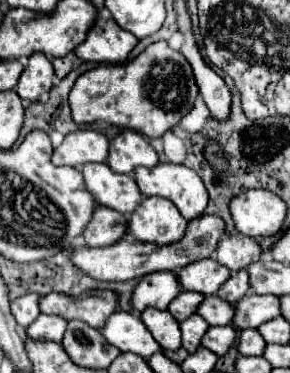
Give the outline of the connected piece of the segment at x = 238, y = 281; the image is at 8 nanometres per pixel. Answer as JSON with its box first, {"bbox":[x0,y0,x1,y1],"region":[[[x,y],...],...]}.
{"bbox":[218,270,250,306],"region":[[[238,270],[236,274],[232,274],[232,278],[218,290],[218,296],[226,302],[230,302],[232,306],[236,306],[236,302],[248,292],[250,288],[250,280],[248,280],[248,270]]]}

